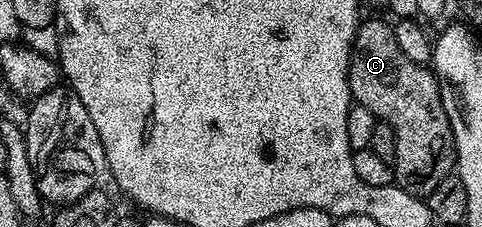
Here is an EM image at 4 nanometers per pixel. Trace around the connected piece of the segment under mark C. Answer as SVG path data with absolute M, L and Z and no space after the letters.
M364 19L351 50L351 69L347 71L351 99L365 106L380 121L389 121L397 138L393 161L393 180L412 196L425 198L457 164L457 136L451 133L451 120L443 109L440 81L430 67L415 64L403 54L395 41L392 25Z

